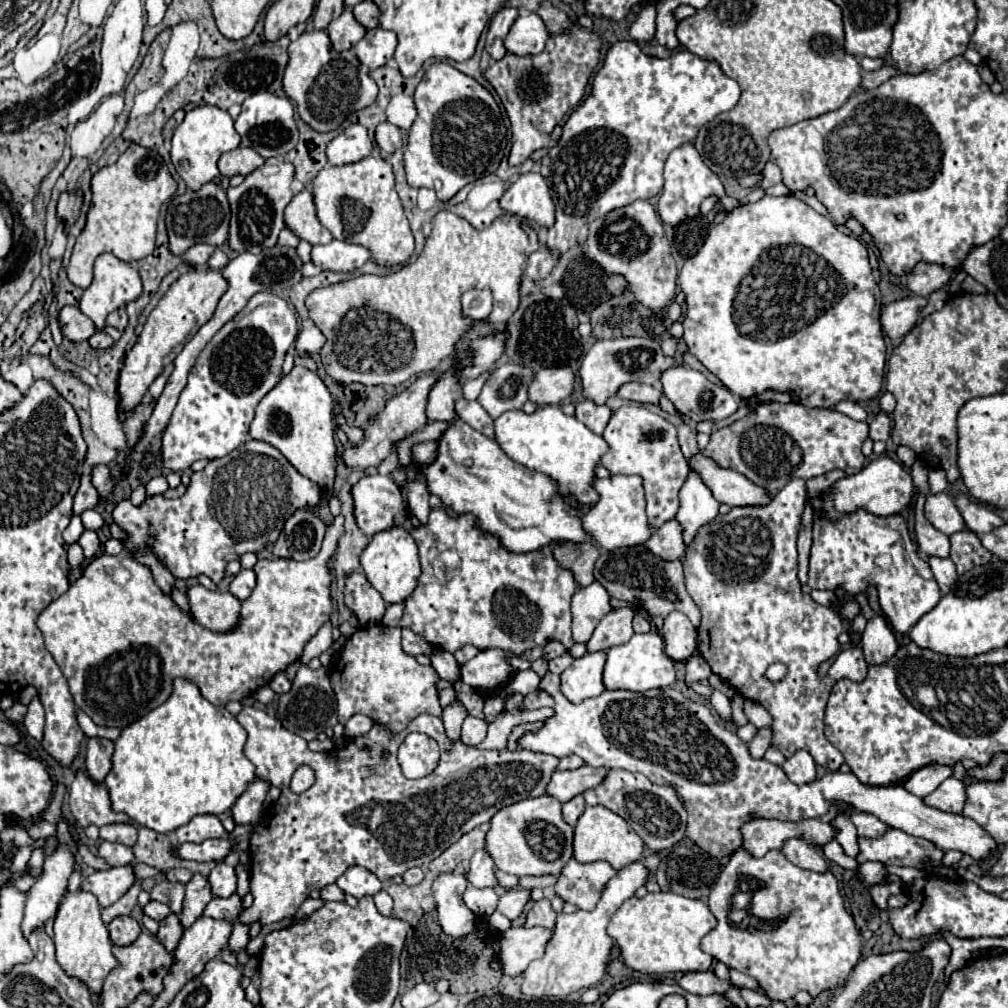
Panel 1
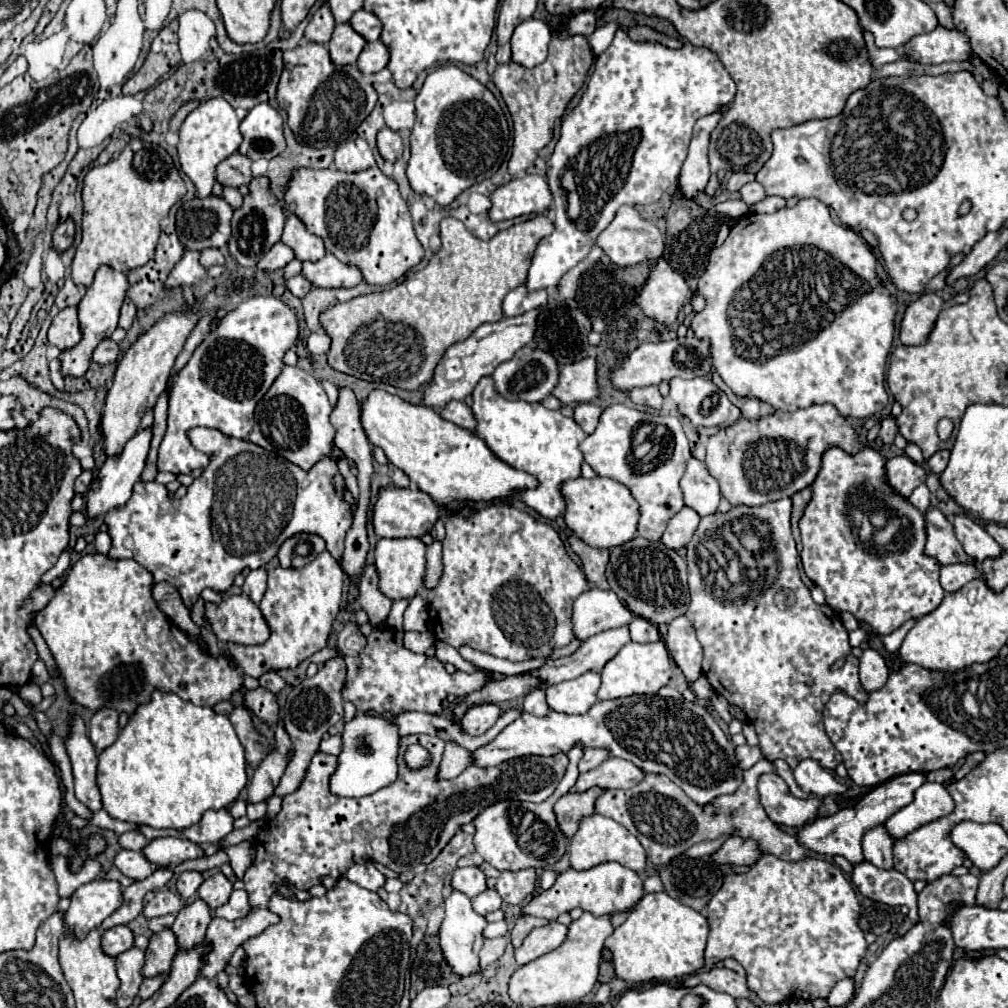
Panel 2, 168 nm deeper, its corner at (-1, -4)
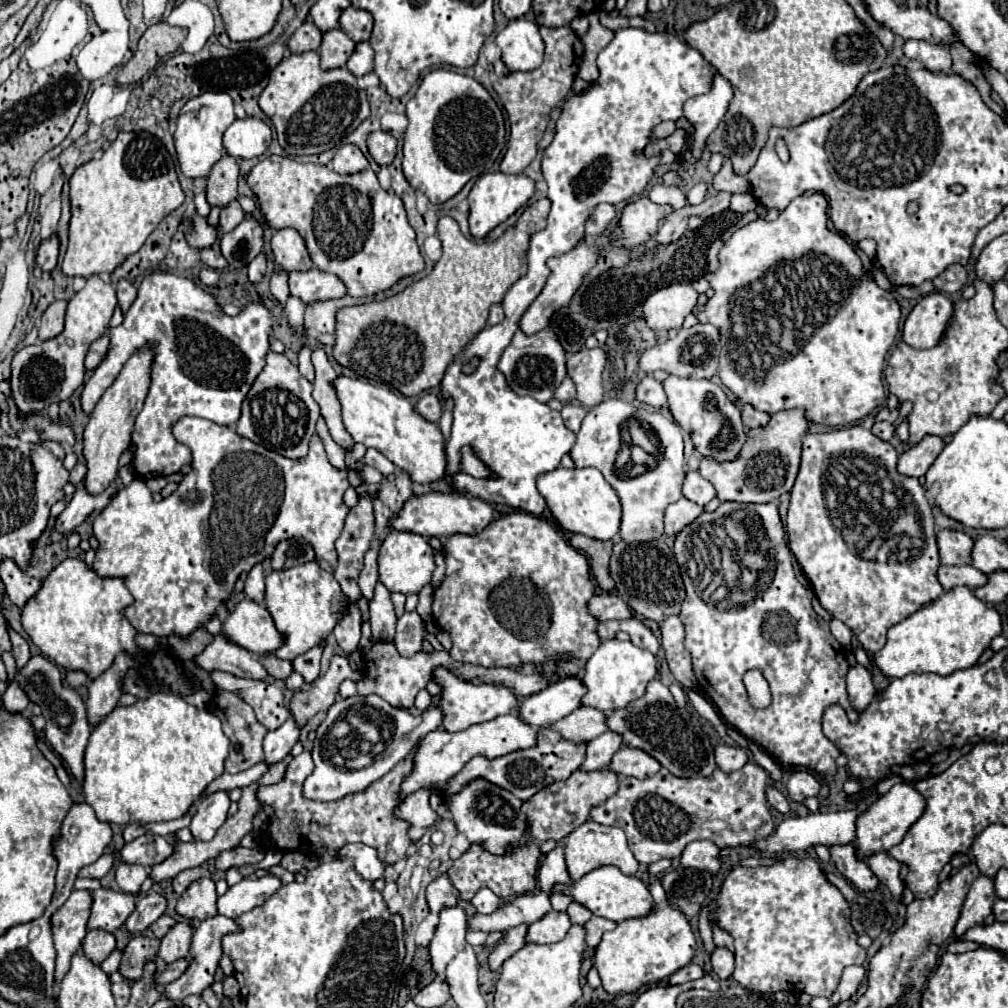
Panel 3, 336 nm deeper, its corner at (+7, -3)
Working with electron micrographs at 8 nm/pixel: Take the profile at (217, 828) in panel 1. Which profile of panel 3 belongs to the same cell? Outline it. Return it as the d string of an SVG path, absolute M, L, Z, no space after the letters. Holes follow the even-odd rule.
M218 791L208 795L198 803L198 811L190 823L190 831L196 841L210 841L218 827L226 821L228 807L230 807L228 791Z

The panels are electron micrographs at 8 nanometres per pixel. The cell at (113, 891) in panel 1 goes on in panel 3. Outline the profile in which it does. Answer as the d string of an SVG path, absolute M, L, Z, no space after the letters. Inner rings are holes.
M72 891L68 901L52 915L50 927L52 927L52 939L56 947L56 985L70 969L70 957L80 949L84 935L86 935L86 923L90 917L92 907L92 895L90 891Z

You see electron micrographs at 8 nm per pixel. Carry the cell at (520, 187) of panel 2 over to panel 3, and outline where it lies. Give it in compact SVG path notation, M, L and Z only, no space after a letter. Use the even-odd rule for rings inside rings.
M496 171L496 173L480 175L468 195L468 203L470 203L468 223L470 223L472 237L482 239L484 235L488 235L494 227L498 227L502 221L506 221L516 209L520 209L532 195L534 195L534 181L530 177L526 177L524 173L506 175L502 171Z

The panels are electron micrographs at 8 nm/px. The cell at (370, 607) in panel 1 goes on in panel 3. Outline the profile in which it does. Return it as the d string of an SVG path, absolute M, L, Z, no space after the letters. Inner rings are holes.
M374 541L372 547L366 551L366 559L364 559L364 569L360 573L358 585L362 589L362 595L366 599L372 599L374 595L374 585L378 581L378 549L380 549L380 541Z

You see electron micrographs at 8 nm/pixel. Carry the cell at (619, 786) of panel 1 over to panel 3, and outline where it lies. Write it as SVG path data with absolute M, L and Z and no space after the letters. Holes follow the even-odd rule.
M748 761L742 769L732 773L724 773L716 769L710 777L682 779L682 777L674 777L668 769L660 769L654 777L648 779L620 777L618 793L610 797L604 805L594 807L590 819L600 825L614 825L624 829L628 835L630 851L644 865L650 865L658 859L678 859L682 849L696 839L714 841L718 847L726 847L726 845L748 847L754 839L764 839L774 831L772 815L766 803L766 779L768 773L754 761Z

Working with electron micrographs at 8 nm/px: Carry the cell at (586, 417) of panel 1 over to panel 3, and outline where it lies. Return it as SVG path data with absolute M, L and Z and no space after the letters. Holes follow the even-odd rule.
M566 403L560 413L562 413L562 419L564 419L566 427L568 427L570 431L578 433L578 429L580 429L584 417L586 417L586 409L584 409L580 403Z

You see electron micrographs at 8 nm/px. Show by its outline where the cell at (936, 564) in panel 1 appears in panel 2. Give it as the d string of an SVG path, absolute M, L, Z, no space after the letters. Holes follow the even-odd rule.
M970 562L968 564L950 564L950 566L940 568L940 584L946 592L956 592L974 578L980 578L980 574L978 574L976 566Z

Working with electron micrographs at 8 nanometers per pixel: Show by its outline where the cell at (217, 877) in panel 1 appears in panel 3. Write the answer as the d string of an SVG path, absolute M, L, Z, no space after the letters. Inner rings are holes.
M198 879L194 881L178 899L176 911L186 919L204 921L214 917L216 911L216 887L212 879Z

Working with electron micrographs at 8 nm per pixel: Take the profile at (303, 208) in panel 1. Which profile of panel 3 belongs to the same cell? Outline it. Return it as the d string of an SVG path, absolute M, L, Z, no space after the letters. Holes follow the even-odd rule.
M280 229L272 237L272 255L274 265L286 273L308 271L314 267L304 239L294 229Z

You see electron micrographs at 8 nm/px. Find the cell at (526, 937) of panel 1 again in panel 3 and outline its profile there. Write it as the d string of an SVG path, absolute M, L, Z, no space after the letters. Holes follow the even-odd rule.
M550 911L546 913L546 917L542 917L540 921L532 923L528 927L528 935L526 941L532 943L558 943L566 937L568 929L570 929L570 917L568 913L558 913L558 911Z

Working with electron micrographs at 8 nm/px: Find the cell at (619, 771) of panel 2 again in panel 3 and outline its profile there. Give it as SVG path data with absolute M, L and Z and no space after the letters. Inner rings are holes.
M624 745L612 757L612 763L608 767L618 775L624 775L624 777L630 775L630 777L638 777L638 779L652 777L654 773L658 773L662 769L662 765L658 765L658 761L654 761L654 757L650 757L648 753L642 753L642 749L630 749L628 745Z

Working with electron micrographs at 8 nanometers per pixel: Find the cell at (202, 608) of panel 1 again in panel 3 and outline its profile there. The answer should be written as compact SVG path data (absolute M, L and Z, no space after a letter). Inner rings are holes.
M250 599L240 601L226 617L222 633L256 655L274 653L284 643L284 635L278 633L268 609Z

